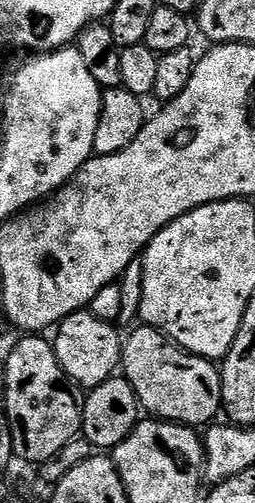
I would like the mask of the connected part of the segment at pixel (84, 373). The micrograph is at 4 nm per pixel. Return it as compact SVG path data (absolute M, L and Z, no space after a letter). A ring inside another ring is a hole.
M73 311L58 323L51 342L59 357L59 365L65 371L66 380L78 383L84 389L92 389L103 385L114 378L121 367L123 335L116 331L114 324L108 319L95 317L92 311Z

